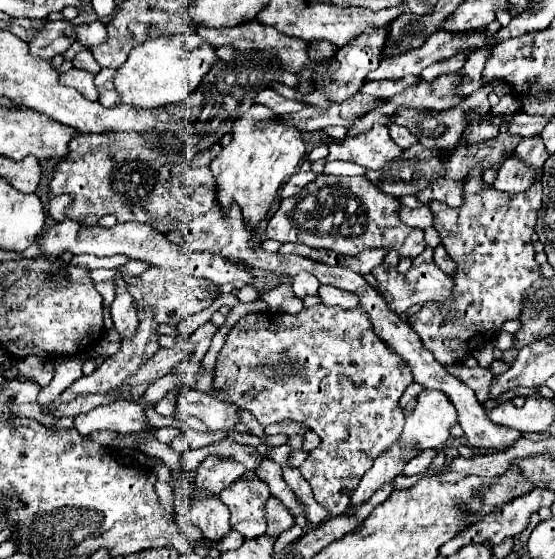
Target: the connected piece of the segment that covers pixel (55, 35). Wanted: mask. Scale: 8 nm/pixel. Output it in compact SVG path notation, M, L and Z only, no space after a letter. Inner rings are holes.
M46 21L44 29L36 33L30 43L30 53L42 59L52 59L58 53L64 53L76 39L76 25L72 21Z

